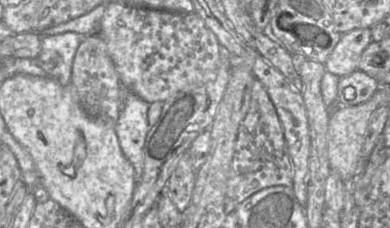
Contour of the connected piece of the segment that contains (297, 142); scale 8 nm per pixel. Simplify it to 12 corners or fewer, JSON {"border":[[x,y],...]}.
{"border":[[261,55],[252,72],[281,122],[293,190],[307,202],[310,136],[300,91]]}

